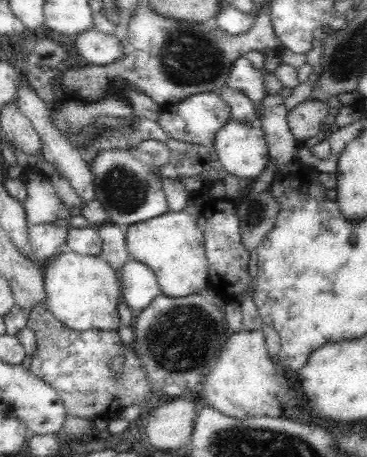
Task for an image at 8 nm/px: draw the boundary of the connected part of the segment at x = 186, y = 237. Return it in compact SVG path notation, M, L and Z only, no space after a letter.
M192 194L188 203L179 212L166 211L162 215L152 217L146 221L138 221L128 227L126 231L126 245L131 259L144 262L156 274L160 291L170 297L186 297L192 293L204 292L208 287L208 260L204 249L202 231L198 228L198 217L202 212L208 211L210 200Z

